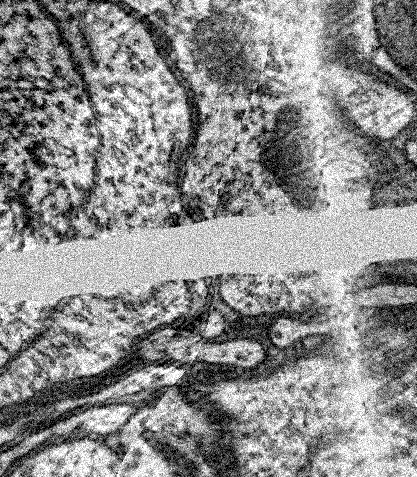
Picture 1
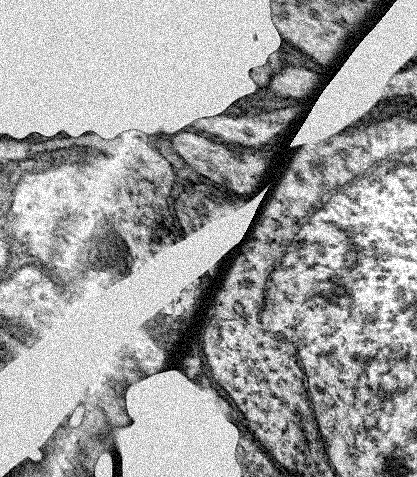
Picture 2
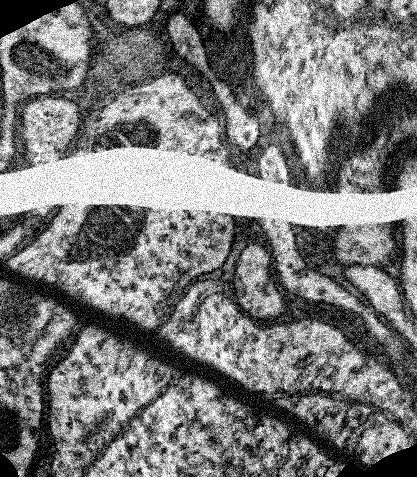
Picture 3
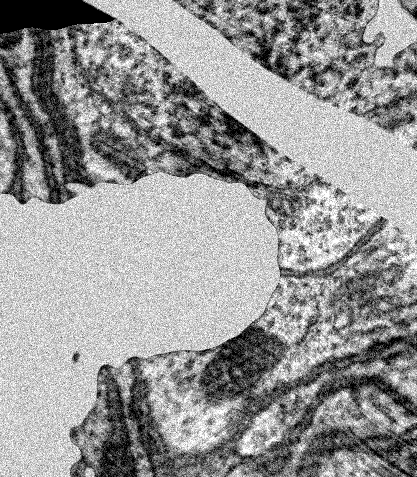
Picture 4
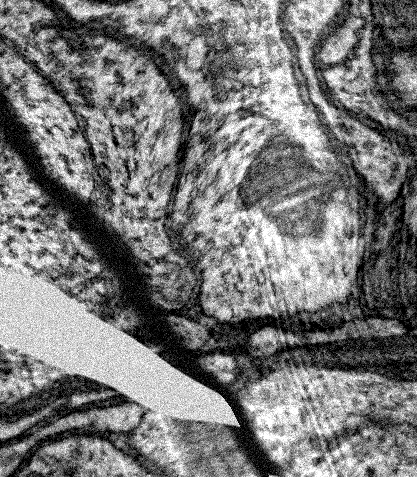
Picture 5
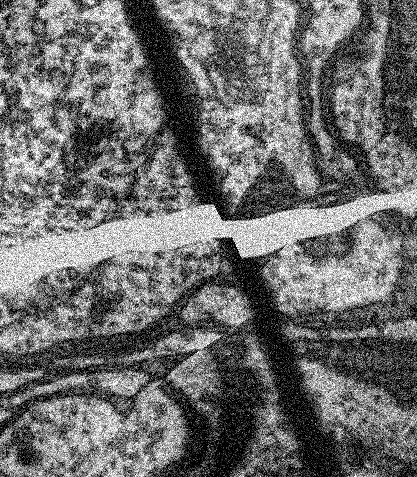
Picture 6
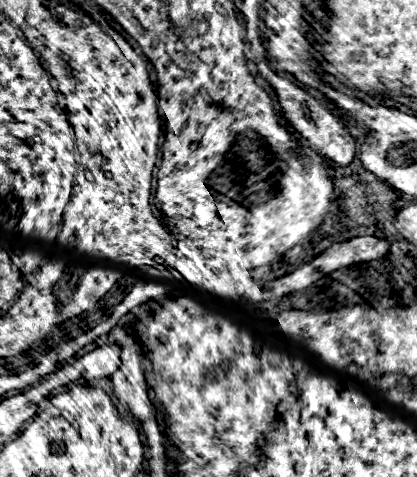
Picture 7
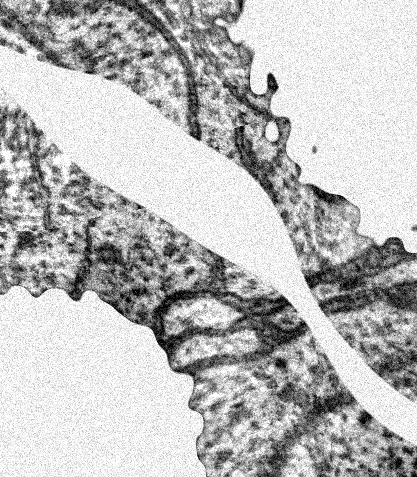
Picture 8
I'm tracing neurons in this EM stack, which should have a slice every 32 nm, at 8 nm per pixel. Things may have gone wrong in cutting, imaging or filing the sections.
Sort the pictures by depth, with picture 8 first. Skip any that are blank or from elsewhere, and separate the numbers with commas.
8, 7, 4, 5, 6, 2, 1, 3

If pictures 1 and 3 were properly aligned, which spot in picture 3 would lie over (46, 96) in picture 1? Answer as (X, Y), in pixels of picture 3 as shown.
(169, 449)

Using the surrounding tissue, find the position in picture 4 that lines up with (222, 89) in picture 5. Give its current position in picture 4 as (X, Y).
(338, 295)

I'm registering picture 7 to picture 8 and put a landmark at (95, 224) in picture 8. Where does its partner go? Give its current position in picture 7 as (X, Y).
(72, 201)

